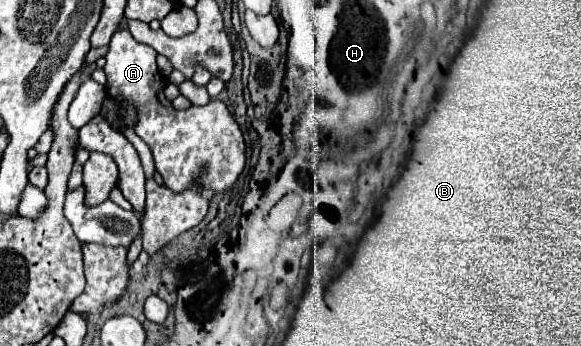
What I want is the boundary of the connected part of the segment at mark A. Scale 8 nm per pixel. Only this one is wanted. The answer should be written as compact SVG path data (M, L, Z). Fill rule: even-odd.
M118 30L112 36L104 72L108 76L106 92L110 96L122 96L126 102L138 108L136 134L150 146L156 170L162 174L162 180L170 190L186 190L192 178L200 178L208 196L226 192L234 186L244 170L246 144L224 102L211 100L204 107L191 106L190 112L176 112L162 92L164 80L160 78L156 66L156 50L136 42L128 30Z

